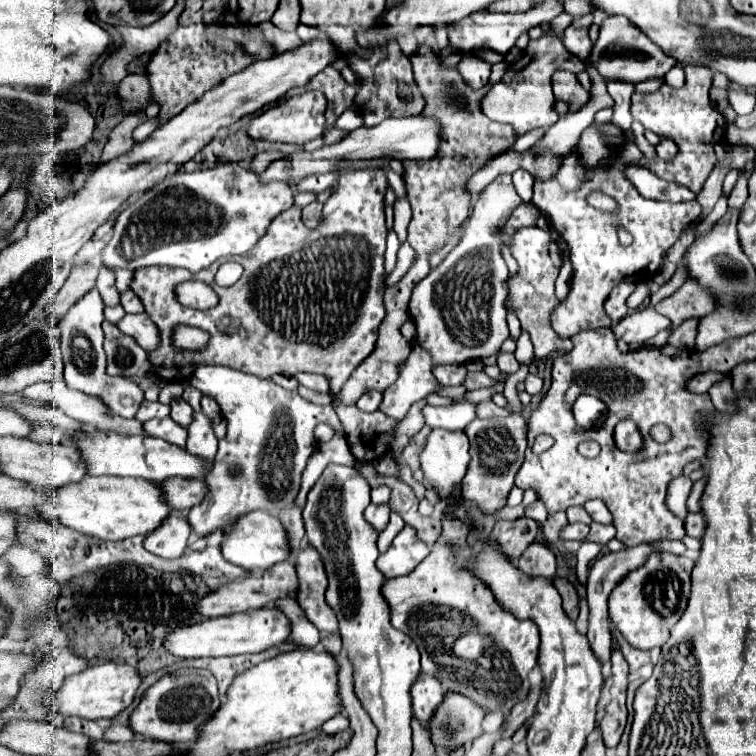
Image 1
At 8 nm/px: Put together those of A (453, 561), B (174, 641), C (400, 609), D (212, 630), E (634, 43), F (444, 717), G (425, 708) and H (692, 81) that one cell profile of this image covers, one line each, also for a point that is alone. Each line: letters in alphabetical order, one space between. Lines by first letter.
A C
B D
E
F
G
H

